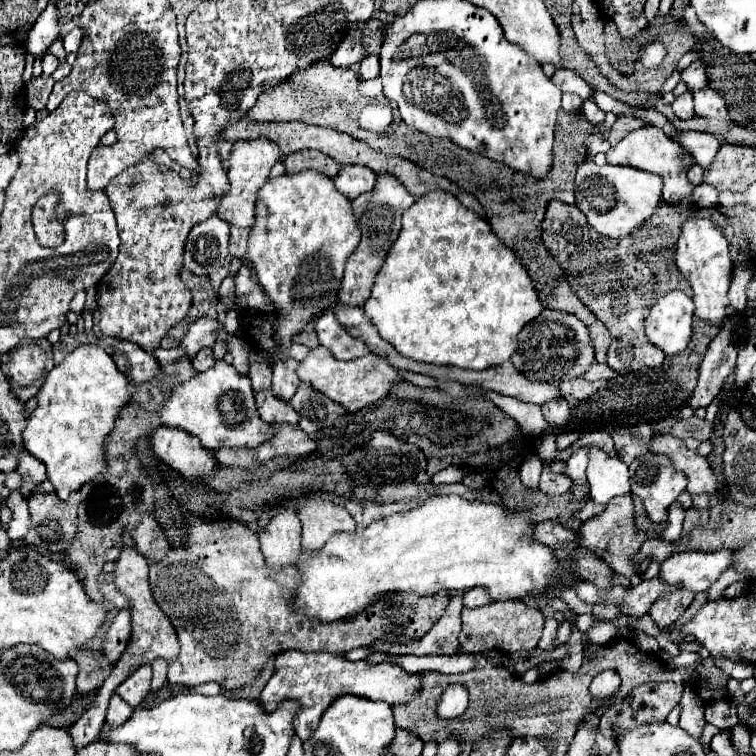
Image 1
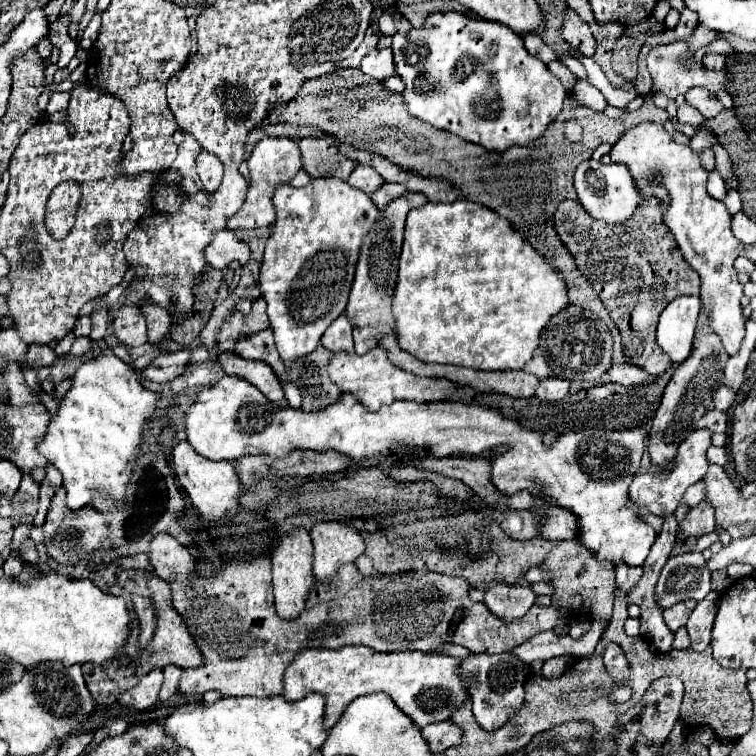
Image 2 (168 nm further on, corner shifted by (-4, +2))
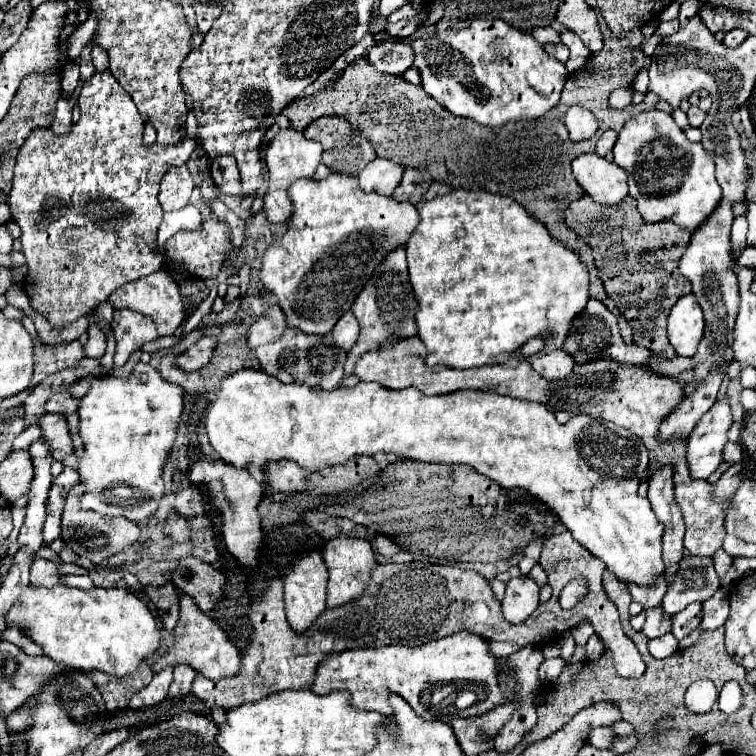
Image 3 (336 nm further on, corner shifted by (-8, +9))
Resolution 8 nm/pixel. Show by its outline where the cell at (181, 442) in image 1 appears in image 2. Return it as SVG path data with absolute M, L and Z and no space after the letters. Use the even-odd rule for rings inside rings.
M179 441L173 449L173 465L181 487L187 491L191 503L205 521L217 523L239 511L241 483L239 483L239 473L235 471L235 465L231 461L211 461L199 455L187 441Z

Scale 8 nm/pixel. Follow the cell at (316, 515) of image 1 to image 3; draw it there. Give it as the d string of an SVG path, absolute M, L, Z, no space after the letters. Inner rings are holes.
M337 536L329 540L323 548L323 558L327 562L329 570L329 582L327 582L327 606L337 608L339 604L345 604L347 600L355 600L363 592L369 580L369 572L375 566L375 554L371 550L371 544L363 538L345 538Z

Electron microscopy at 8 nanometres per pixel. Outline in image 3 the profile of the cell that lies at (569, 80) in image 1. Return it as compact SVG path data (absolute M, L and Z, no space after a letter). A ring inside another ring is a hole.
M547 44L545 50L547 50L549 56L557 58L559 62L567 62L567 58L569 58L569 50L567 50L565 44Z

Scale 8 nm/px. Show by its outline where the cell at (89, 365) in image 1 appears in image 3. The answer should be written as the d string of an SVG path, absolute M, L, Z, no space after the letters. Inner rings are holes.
M137 364L129 378L119 376L99 376L91 382L89 392L79 400L79 436L83 440L83 456L77 458L77 472L85 494L81 496L81 506L85 510L95 510L105 516L125 516L131 522L141 522L151 516L159 506L159 496L163 496L163 464L167 452L175 440L175 428L183 410L183 388L179 384L165 382L157 370L149 364Z

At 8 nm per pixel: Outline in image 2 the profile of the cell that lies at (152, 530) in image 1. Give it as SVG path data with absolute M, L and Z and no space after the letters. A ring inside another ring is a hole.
M165 533L157 535L151 541L149 559L155 575L159 575L163 581L169 581L169 583L185 581L187 577L193 577L193 571L197 567L189 549Z

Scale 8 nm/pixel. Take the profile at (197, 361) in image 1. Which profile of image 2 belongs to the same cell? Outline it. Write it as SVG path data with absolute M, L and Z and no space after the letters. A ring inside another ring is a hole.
M221 353L217 359L223 367L223 371L227 375L237 375L243 377L245 381L249 381L251 385L255 385L269 401L283 405L285 403L285 395L281 389L281 383L277 379L277 375L273 373L273 369L267 363L261 361L247 361L241 359L233 353Z

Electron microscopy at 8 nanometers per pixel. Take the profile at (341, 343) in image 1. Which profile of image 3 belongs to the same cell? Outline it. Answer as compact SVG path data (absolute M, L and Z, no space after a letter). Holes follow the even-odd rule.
M345 312L339 318L339 322L335 324L335 328L331 330L331 334L335 338L335 344L341 350L349 352L353 348L353 344L357 342L357 338L359 338L359 322L357 322L357 318L351 312Z

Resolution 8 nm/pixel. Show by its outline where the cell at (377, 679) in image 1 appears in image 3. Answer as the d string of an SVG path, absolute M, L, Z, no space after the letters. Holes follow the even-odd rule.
M457 632L447 638L427 642L423 646L383 646L383 648L353 648L337 654L327 654L327 658L317 666L315 682L311 686L313 694L329 694L333 690L347 690L351 694L351 706L357 710L375 710L379 714L389 712L389 694L399 694L423 720L451 722L455 716L475 716L485 714L497 704L503 704L501 690L497 686L497 658L489 654L489 642L471 632ZM463 694L471 694L469 706L463 706Z

